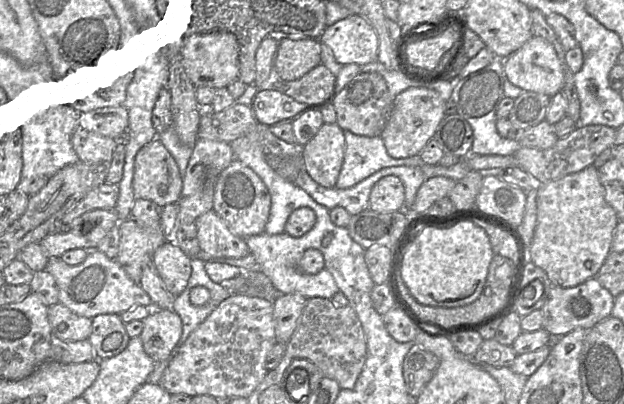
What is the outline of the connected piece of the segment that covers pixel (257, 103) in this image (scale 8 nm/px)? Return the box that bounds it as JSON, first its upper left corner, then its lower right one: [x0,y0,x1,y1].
[251,90,308,126]

